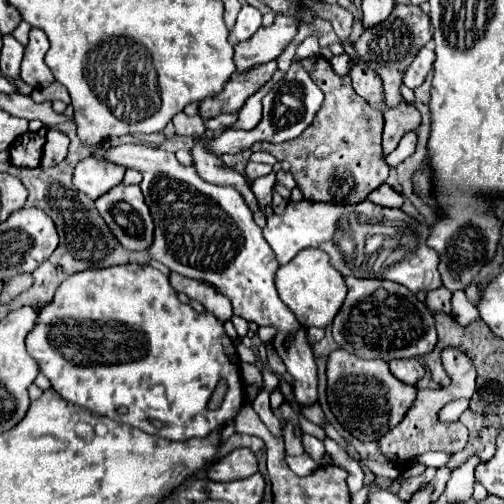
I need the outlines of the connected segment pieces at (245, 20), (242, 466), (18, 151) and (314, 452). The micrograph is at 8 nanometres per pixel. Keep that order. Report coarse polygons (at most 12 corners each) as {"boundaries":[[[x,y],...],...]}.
{"boundaries":[[[245,4],[233,26],[237,40],[247,40],[261,26],[261,12]],[[237,448],[211,464],[213,482],[249,478],[257,472],[255,452]],[[45,128],[25,132],[9,148],[9,162],[35,168]],[[301,434],[303,448],[317,464],[325,454],[323,442],[315,436]]]}

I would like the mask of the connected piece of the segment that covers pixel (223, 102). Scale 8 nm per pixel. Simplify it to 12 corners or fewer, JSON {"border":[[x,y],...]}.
{"border":[[277,64],[235,72],[219,96],[199,102],[199,116],[237,114],[271,80]]}

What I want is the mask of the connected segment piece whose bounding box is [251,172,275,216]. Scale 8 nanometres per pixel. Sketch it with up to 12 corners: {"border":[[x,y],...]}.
{"border":[[275,172],[255,178],[251,184],[265,216],[273,214],[271,188]]}

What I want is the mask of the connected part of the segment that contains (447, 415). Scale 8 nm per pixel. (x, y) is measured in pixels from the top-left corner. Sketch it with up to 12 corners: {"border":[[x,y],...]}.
{"border":[[464,398],[440,410],[441,422],[457,421],[468,407]]}

